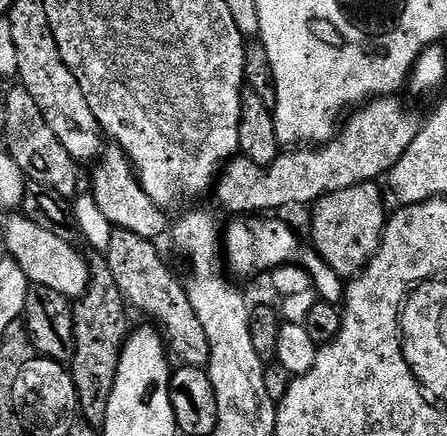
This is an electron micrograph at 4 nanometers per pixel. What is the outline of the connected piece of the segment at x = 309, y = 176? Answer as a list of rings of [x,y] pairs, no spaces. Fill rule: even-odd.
[[[397,96],[370,98],[344,119],[343,125],[330,142],[317,144],[312,148],[286,149],[278,154],[270,166],[260,166],[244,156],[234,157],[224,163],[215,183],[218,200],[233,216],[257,216],[262,212],[281,212],[277,210],[283,209],[284,206],[308,207],[325,194],[343,192],[343,188],[384,179],[389,170],[395,168],[395,164],[399,164],[399,156],[403,156],[403,152],[411,148],[411,140],[415,140],[423,121],[422,115],[412,114],[399,99]]]

